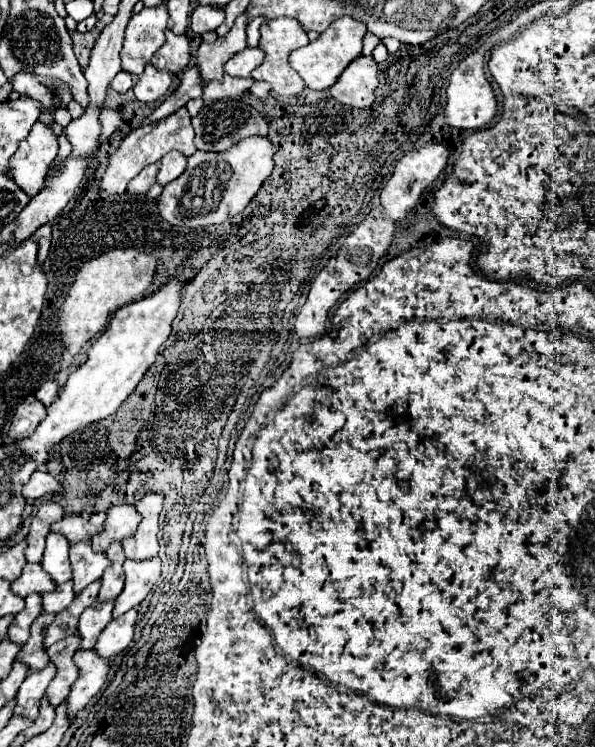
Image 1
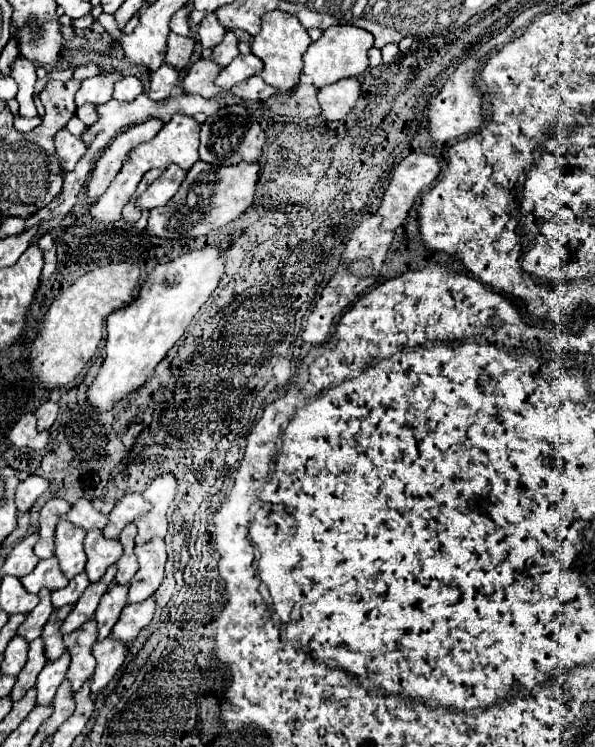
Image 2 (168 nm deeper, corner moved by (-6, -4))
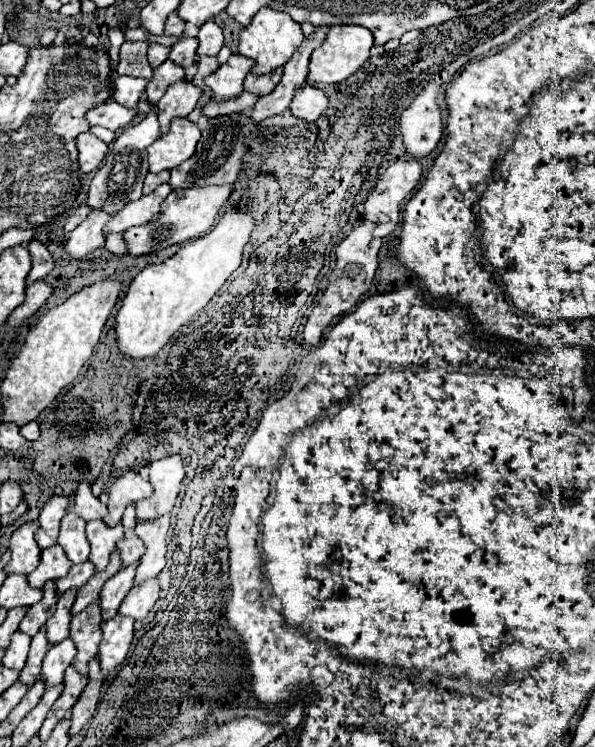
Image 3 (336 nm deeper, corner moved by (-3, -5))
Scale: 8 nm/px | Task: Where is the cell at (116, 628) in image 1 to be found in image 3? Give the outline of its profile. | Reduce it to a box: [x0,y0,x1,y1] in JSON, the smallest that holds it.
[118,579,160,619]

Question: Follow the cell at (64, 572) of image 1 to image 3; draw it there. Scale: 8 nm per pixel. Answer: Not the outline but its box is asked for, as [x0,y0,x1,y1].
[58,513,90,563]

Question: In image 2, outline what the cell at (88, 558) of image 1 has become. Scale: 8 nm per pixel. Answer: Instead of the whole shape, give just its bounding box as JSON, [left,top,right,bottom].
[83,530,123,582]

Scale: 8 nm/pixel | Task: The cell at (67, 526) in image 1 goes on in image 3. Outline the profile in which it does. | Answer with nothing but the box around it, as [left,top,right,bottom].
[70,481,106,521]

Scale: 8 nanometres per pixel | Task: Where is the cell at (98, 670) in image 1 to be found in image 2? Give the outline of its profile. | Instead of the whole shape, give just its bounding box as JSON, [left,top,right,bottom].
[91,638,127,694]

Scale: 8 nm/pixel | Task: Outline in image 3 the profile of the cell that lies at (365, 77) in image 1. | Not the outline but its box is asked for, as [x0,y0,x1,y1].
[288,85,328,123]

